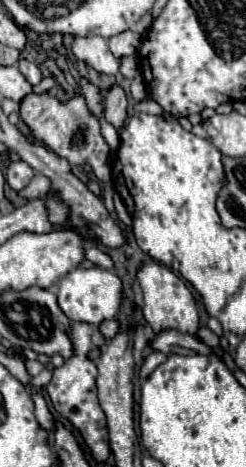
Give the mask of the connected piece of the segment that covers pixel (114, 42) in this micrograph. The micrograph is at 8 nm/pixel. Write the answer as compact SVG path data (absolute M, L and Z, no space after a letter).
M131 30L109 38L109 48L115 58L125 58L125 56L137 54L139 46L141 46L141 34L135 34Z

